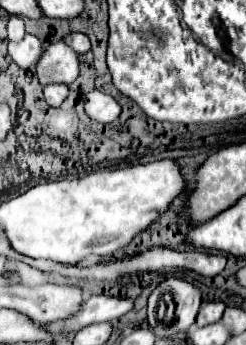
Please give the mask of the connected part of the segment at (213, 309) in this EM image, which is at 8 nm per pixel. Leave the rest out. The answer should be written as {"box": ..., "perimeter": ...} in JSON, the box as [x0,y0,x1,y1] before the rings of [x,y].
{"box":[197,302,225,326],"perimeter":[[[209,302],[209,304],[205,304],[199,310],[199,314],[197,314],[197,326],[207,326],[207,324],[219,322],[221,316],[223,316],[223,310],[225,310],[223,302]]]}

